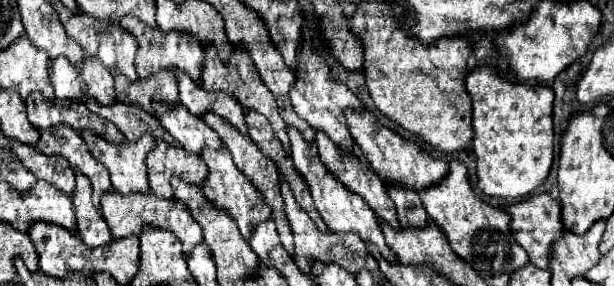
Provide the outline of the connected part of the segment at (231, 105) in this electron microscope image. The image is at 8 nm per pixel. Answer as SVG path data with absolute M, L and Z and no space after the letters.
M175 75L179 81L179 101L197 117L207 111L219 113L223 119L231 121L243 135L247 135L247 127L243 121L243 109L235 97L227 91L207 91L197 87L187 75Z

